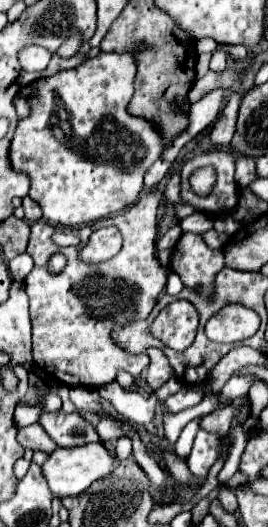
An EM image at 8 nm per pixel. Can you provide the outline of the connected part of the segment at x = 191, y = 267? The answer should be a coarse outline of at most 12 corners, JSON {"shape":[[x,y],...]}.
{"shape":[[183,233],[171,257],[183,285],[205,293],[225,267],[201,235]]}

